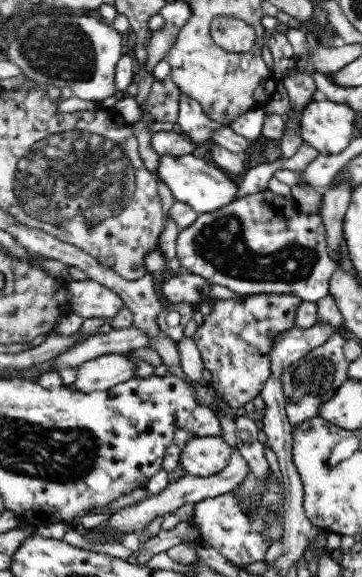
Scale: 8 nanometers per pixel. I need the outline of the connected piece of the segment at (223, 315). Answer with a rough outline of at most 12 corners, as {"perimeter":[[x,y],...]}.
{"perimeter":[[292,293],[213,299],[192,338],[208,385],[236,410],[272,376],[296,327]]}

